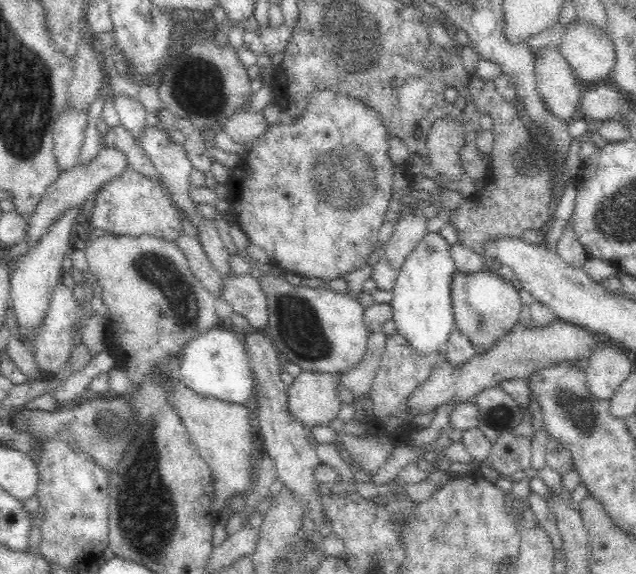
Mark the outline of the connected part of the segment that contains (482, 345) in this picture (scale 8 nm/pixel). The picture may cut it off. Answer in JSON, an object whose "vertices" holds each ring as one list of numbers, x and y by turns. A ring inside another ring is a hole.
{"vertices":[[487,269,470,275,464,275,457,270,457,274,453,279,451,296,455,328,470,341,470,344,474,345,478,355,484,355,487,351,490,351,498,342,501,342,508,334,511,334,519,322,522,309,519,292,516,291,511,282,504,282,498,274]]}

